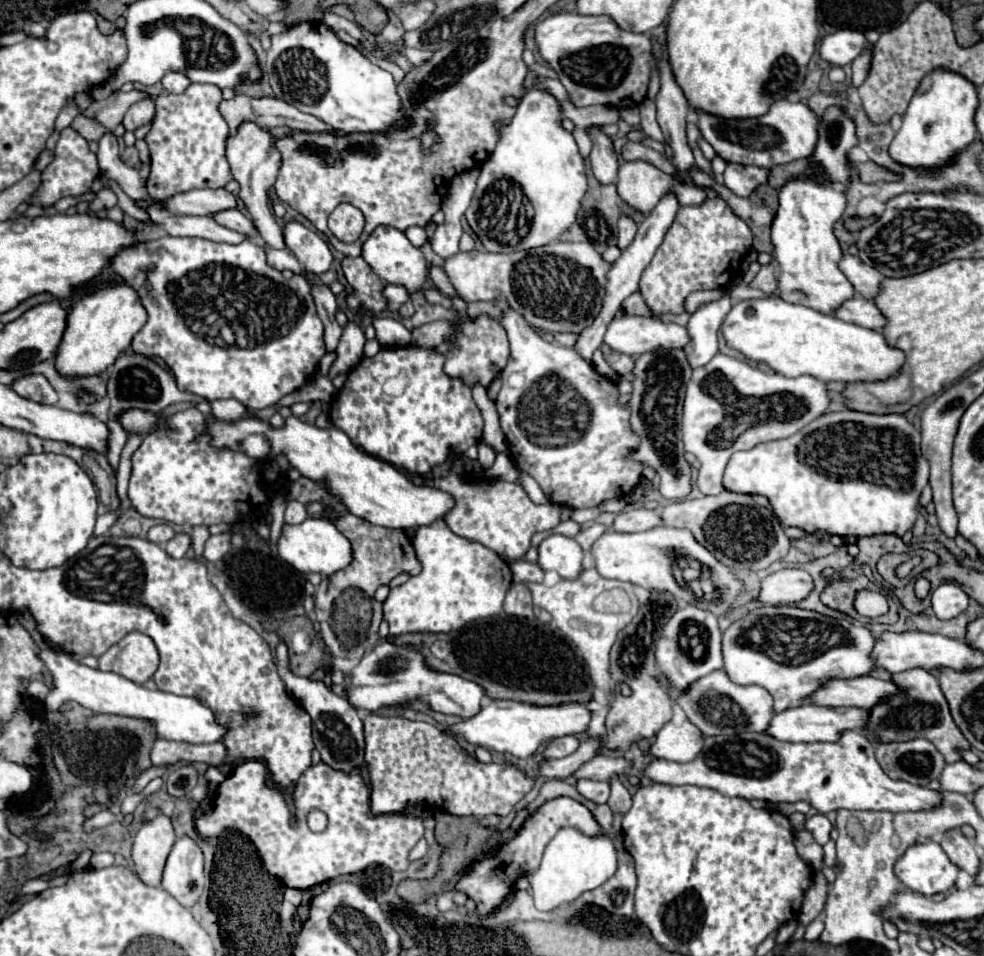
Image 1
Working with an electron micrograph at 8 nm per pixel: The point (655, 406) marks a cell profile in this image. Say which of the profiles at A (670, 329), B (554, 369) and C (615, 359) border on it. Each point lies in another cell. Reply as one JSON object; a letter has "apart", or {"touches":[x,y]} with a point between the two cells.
{"A":{"touches":[659,348]},"B":{"touches":[635,434]},"C":{"touches":[633,366]}}

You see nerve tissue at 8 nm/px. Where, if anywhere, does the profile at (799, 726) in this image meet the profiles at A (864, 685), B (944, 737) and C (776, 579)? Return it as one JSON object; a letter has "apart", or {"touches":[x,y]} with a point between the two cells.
{"A":{"touches":[837,706]},"B":{"touches":[867,719]},"C":"apart"}

